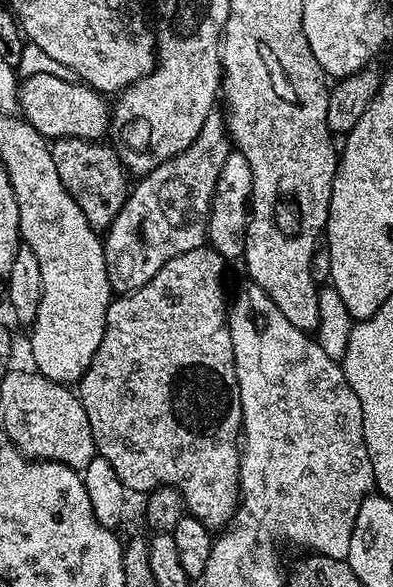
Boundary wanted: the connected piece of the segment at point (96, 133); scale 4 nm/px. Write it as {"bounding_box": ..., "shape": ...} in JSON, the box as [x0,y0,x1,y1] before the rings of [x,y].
{"bounding_box":[19,73,110,140],"shape":[[[38,73],[25,77],[19,85],[19,111],[38,133],[47,140],[58,138],[103,139],[110,130],[110,102],[99,90],[77,80],[60,80],[57,76]]]}

